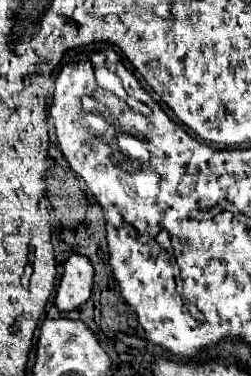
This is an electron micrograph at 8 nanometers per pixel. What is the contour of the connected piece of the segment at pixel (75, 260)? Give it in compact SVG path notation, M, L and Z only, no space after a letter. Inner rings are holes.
M78 253L70 255L68 261L64 263L64 275L54 301L56 307L60 311L72 311L86 303L92 295L92 277L94 267L90 259Z

